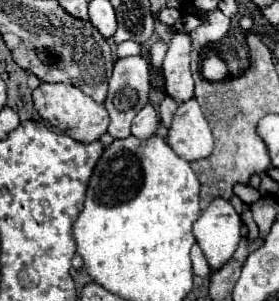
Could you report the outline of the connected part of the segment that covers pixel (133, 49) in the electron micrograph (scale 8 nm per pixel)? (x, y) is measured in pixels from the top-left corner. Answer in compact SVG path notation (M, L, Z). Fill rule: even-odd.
M123 41L117 45L117 55L119 57L131 57L131 55L139 55L141 47L135 41Z

